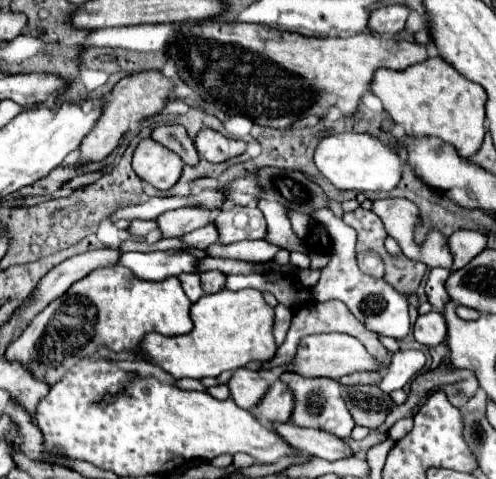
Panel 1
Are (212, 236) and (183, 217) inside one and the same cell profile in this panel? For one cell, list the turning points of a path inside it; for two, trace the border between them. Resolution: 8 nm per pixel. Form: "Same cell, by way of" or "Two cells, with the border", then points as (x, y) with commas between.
Two cells, with the border (179, 237), (189, 234), (190, 232), (196, 231), (197, 229), (203, 228), (204, 226), (207, 226), (210, 223), (210, 220), (213, 218)

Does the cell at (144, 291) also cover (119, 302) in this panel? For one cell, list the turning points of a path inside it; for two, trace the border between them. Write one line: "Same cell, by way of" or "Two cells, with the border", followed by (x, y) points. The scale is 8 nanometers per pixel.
Same cell, by way of (137, 296)

